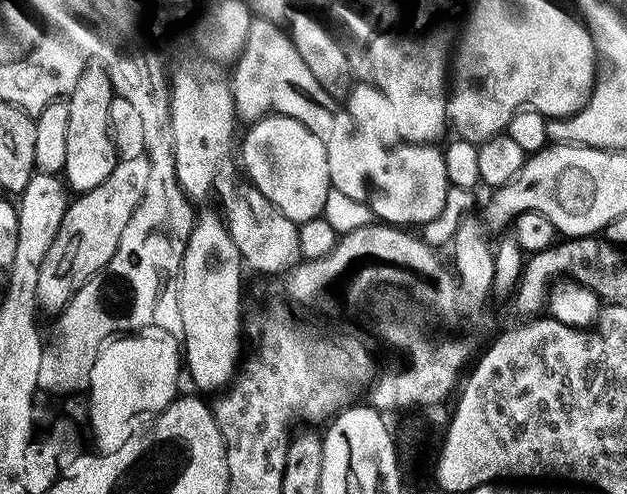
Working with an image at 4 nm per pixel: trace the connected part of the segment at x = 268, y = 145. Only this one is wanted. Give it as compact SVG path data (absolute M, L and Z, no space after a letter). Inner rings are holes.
M267 115L265 117L261 117L259 121L253 122L249 126L250 129L246 134L242 137L242 163L240 159L240 165L246 168L246 173L248 176L249 184L254 185L259 191L267 197L267 199L271 200L272 203L276 205L288 217L288 219L301 223L303 221L307 221L308 219L312 219L313 217L321 217L322 208L324 207L324 199L328 199L328 191L332 187L330 184L330 176L328 175L328 155L324 155L324 143L320 143L320 139L316 139L316 135L312 135L312 131L308 127L304 127L299 121L296 119L292 119L291 117L280 117L277 115Z

